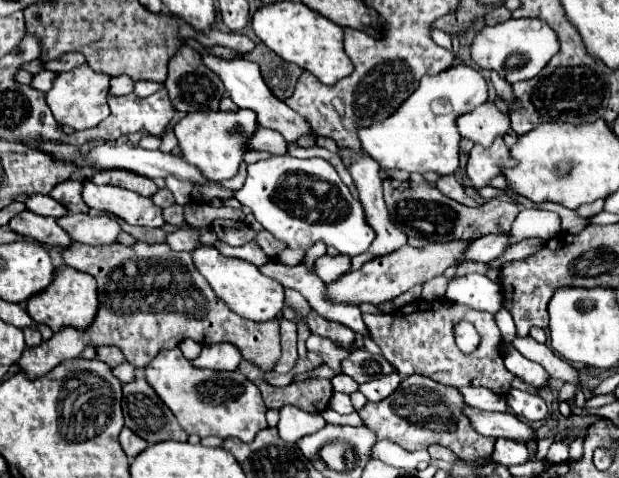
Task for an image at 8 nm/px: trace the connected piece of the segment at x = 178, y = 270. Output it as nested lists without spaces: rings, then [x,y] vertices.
[[[136,241],[130,247],[124,247],[120,243],[112,243],[106,247],[90,247],[84,243],[74,243],[68,249],[62,251],[62,259],[66,265],[90,273],[98,281],[98,299],[100,309],[98,315],[84,333],[74,331],[72,327],[66,327],[66,331],[54,333],[54,337],[40,347],[30,347],[22,353],[22,359],[18,359],[18,369],[28,379],[40,379],[48,371],[52,371],[58,363],[66,359],[74,359],[82,353],[86,345],[98,347],[98,345],[116,345],[128,363],[132,363],[136,369],[144,369],[162,349],[174,349],[184,339],[194,339],[200,345],[214,345],[214,343],[232,343],[242,353],[242,359],[254,363],[256,367],[262,367],[262,371],[272,371],[276,361],[280,359],[280,337],[278,337],[278,321],[282,315],[268,323],[254,323],[248,319],[242,319],[220,301],[214,299],[214,291],[210,291],[206,279],[202,279],[200,271],[194,267],[190,253],[176,253],[166,243],[162,245],[148,245]]]

